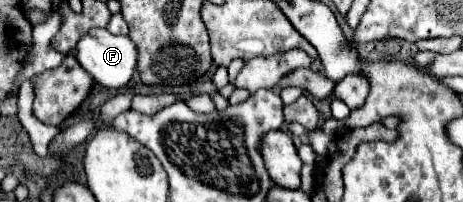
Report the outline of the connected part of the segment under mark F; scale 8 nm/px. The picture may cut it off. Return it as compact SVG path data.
M91 29L85 33L77 47L75 47L75 59L79 65L93 77L93 81L105 89L119 89L129 83L135 67L137 67L137 49L129 37L123 35L111 35L107 29Z

